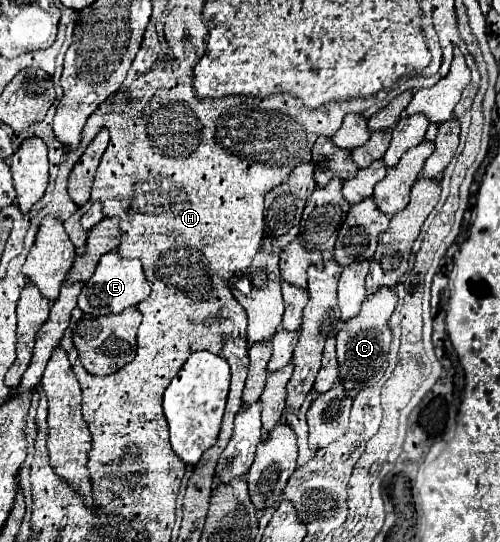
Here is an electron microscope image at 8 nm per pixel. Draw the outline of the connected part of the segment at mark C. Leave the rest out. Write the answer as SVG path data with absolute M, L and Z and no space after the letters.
M380 288L376 294L368 296L362 304L362 310L356 318L342 324L336 334L336 358L338 358L338 376L344 384L344 390L364 390L374 386L386 370L386 352L392 342L392 332L388 328L388 318L396 306L398 298L390 288Z

